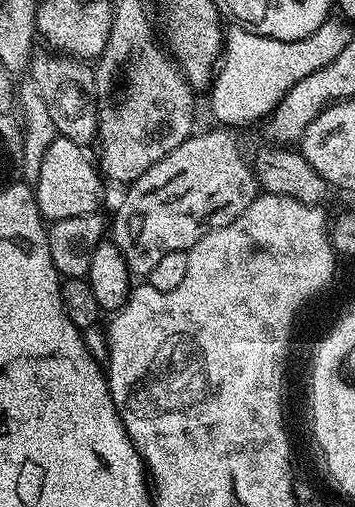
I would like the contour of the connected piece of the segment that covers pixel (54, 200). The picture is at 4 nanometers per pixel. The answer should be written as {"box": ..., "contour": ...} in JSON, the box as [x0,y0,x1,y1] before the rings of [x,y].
{"box":[34,135,105,221],"contour":[[[59,135],[47,147],[46,154],[42,157],[38,182],[34,185],[36,205],[45,221],[78,218],[101,211],[100,203],[104,200],[105,181],[93,157],[91,160],[86,153],[88,152],[83,147]]]}

